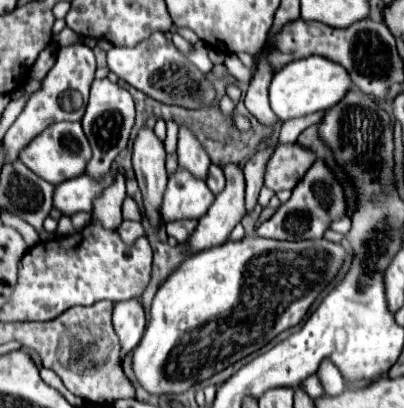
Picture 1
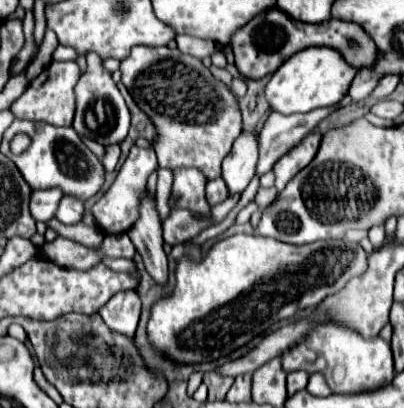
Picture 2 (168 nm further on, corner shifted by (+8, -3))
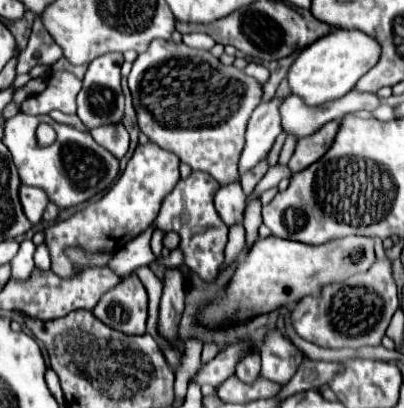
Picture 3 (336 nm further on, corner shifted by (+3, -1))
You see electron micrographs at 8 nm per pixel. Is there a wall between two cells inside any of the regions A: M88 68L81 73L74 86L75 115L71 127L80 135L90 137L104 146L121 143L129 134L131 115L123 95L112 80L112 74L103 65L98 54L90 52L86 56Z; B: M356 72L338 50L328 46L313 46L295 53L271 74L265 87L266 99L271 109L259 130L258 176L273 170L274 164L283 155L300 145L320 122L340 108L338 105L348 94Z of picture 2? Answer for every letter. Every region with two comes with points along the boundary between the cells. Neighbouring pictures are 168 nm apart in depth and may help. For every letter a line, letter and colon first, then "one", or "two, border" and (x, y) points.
A: one
B: two, border (337, 105), (317, 107), (306, 112), (292, 114), (282, 114), (277, 110), (270, 109)

